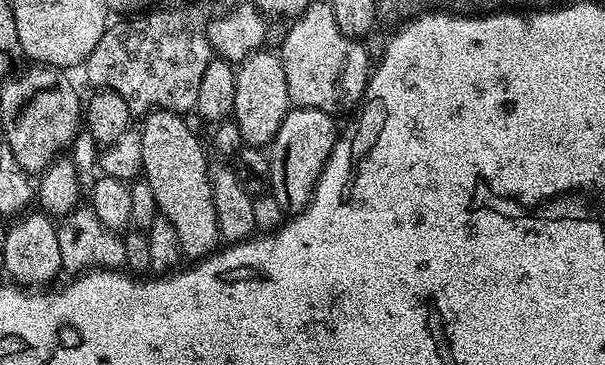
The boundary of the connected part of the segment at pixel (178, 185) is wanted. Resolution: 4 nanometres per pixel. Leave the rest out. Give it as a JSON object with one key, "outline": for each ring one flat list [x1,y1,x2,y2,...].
{"outline":[[156,110,150,112,144,117,143,122,145,125,139,128,141,133,141,141,143,142,143,166,141,167,143,178,151,186,152,193,155,194,155,202,157,203,157,211,160,215,175,228,175,238,179,240,179,246,181,247,182,257,188,258,190,256,190,261,196,262,209,255,210,252,214,251,218,247,219,241,222,239,220,234,219,222,216,220,215,214,215,198,213,197,213,182,211,179,211,167,209,168,209,160,205,157,205,152,207,154,206,145,203,143,201,145,201,140,196,136,195,133,189,129,189,124,184,115,178,114,176,112]]}

